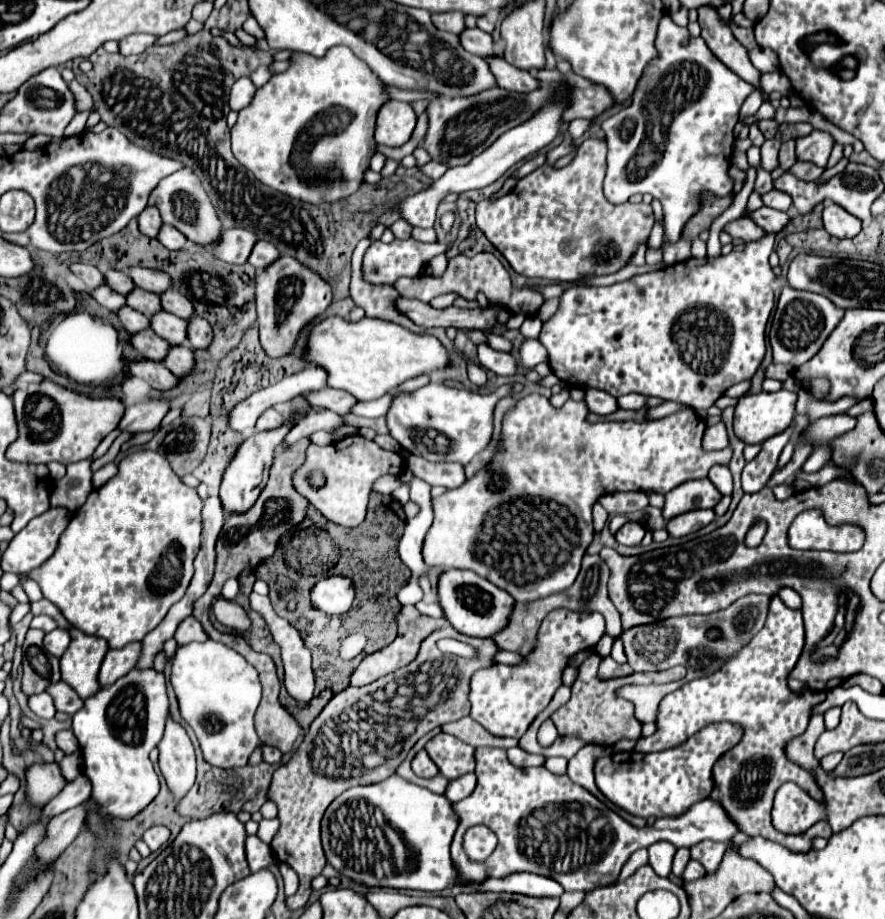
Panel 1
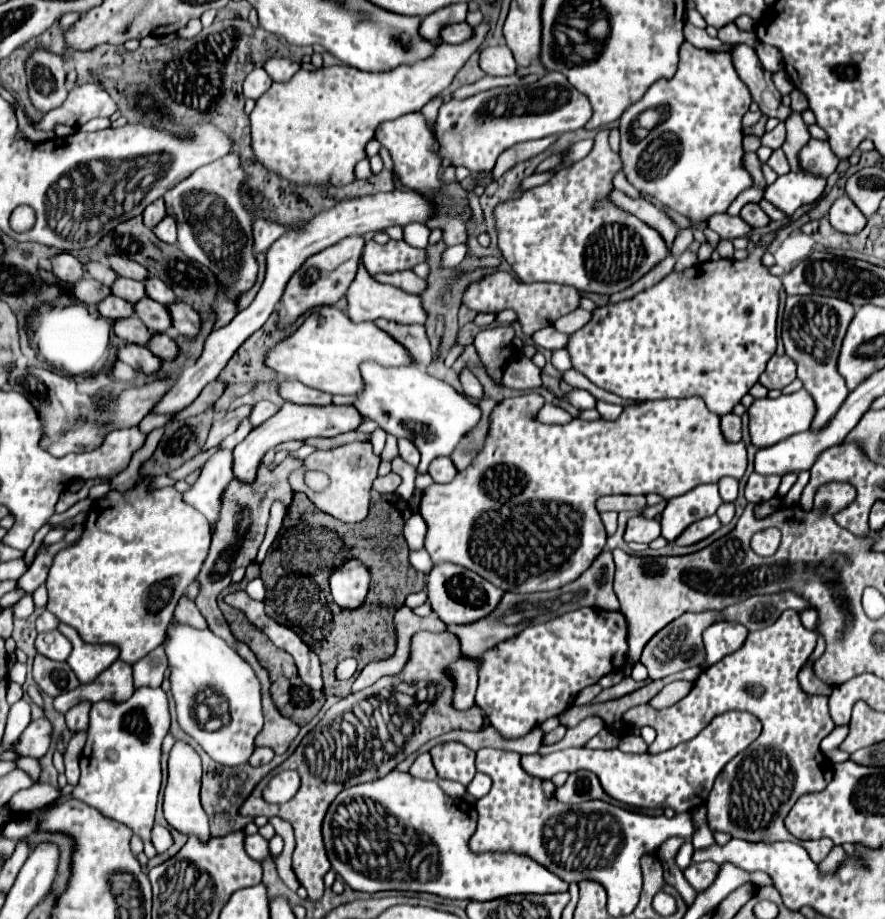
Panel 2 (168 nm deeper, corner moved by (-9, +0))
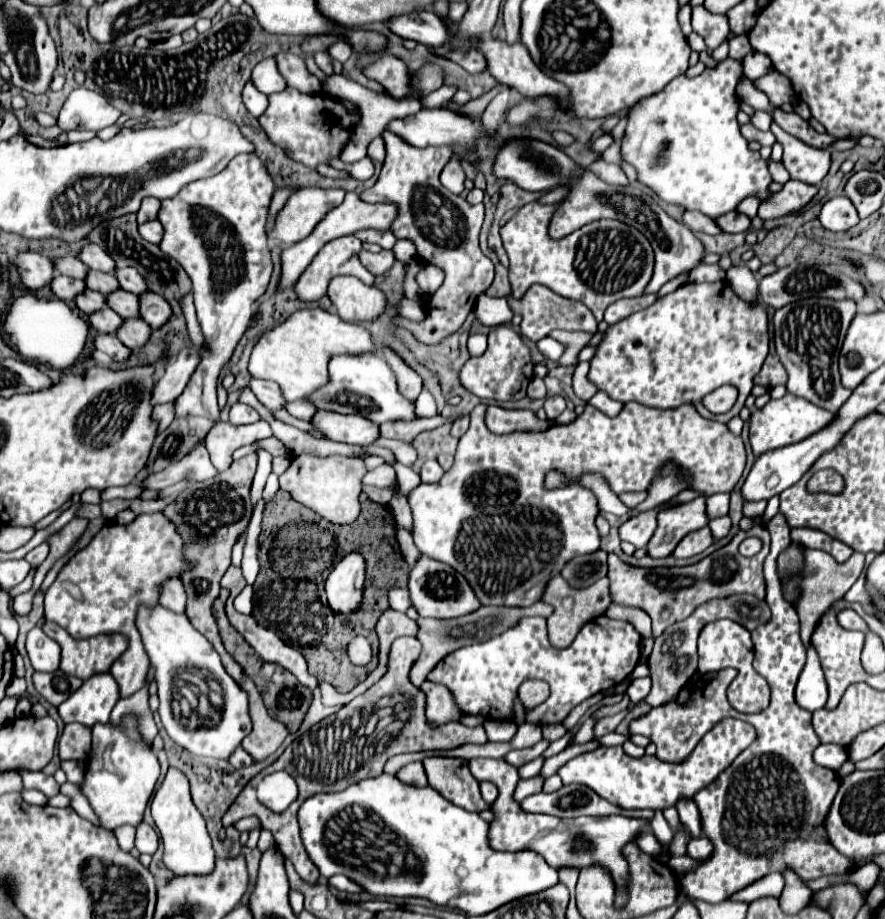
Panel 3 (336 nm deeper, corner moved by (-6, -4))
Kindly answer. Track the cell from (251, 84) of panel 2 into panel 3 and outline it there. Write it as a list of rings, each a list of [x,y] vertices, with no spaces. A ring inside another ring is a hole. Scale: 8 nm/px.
[[[267,57],[263,61],[259,61],[253,69],[253,75],[251,75],[255,87],[265,93],[265,95],[271,95],[271,93],[279,93],[287,87],[287,81],[285,77],[279,73],[277,69],[277,61],[275,57]]]

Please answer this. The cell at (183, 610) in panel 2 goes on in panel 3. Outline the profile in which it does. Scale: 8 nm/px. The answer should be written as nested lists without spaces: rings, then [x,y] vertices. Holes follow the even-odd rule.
[[[171,577],[169,581],[163,581],[161,595],[159,595],[159,605],[167,607],[175,613],[185,611],[185,589],[183,589],[183,583],[177,577]]]

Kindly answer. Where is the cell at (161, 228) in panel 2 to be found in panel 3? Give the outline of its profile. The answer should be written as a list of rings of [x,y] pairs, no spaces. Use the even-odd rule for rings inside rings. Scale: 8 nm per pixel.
[[[155,219],[155,221],[147,221],[143,225],[139,225],[139,233],[143,239],[147,239],[149,243],[159,243],[161,237],[163,237],[163,227],[161,223]]]

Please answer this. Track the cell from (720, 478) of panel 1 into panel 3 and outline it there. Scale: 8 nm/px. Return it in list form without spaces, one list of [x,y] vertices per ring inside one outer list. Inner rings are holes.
[[[715,493],[707,497],[707,515],[709,519],[723,517],[729,511],[729,495],[727,493]]]

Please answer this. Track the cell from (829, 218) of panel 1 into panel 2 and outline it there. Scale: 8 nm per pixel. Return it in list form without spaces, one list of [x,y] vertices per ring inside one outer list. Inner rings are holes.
[[[840,197],[834,201],[828,213],[830,225],[840,233],[860,233],[866,227],[866,217],[856,209],[856,205],[850,201],[850,197]]]

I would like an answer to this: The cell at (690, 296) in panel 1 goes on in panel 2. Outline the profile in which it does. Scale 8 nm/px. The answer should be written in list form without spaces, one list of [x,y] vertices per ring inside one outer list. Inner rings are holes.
[[[820,199],[796,209],[786,225],[764,233],[754,251],[742,261],[720,259],[698,263],[680,273],[672,271],[658,285],[644,289],[632,299],[596,307],[592,311],[592,319],[568,337],[566,351],[572,359],[572,367],[586,375],[600,389],[616,393],[624,399],[650,401],[686,399],[698,395],[716,415],[722,417],[730,413],[732,407],[740,403],[748,389],[758,381],[758,377],[766,369],[766,363],[776,351],[776,317],[782,279],[774,277],[770,269],[762,265],[762,255],[768,251],[778,231],[792,225],[818,203]]]

